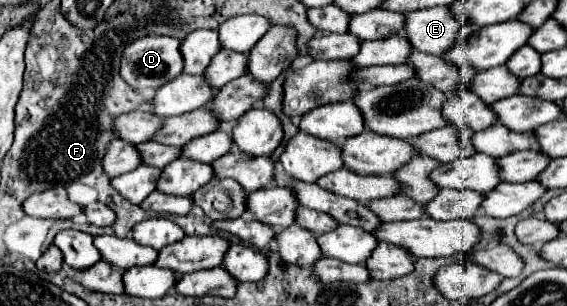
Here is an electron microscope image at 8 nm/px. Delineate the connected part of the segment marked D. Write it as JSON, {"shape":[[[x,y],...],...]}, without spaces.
{"shape":[[[139,37],[135,39],[131,45],[127,45],[127,49],[121,53],[121,77],[123,81],[137,89],[137,87],[145,87],[145,89],[157,89],[161,87],[165,81],[175,79],[179,73],[183,71],[183,57],[179,53],[179,39],[173,37]]]}

